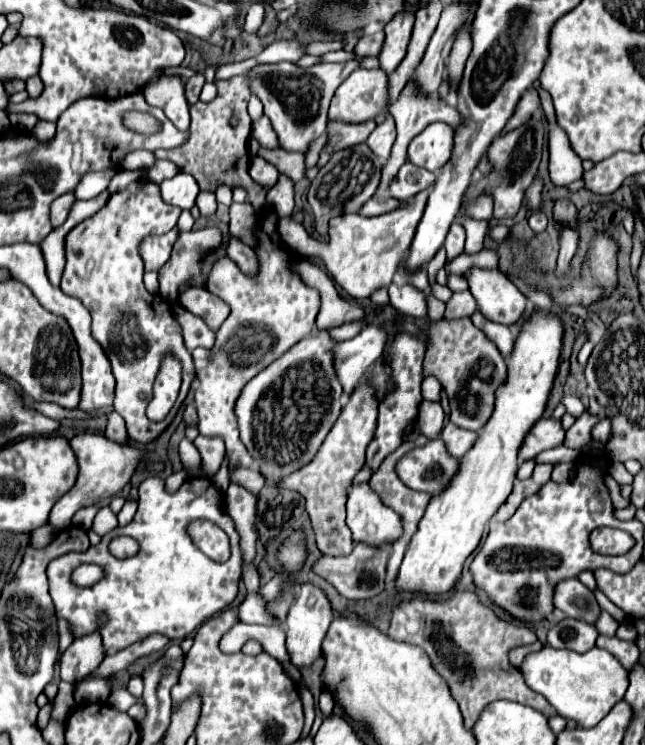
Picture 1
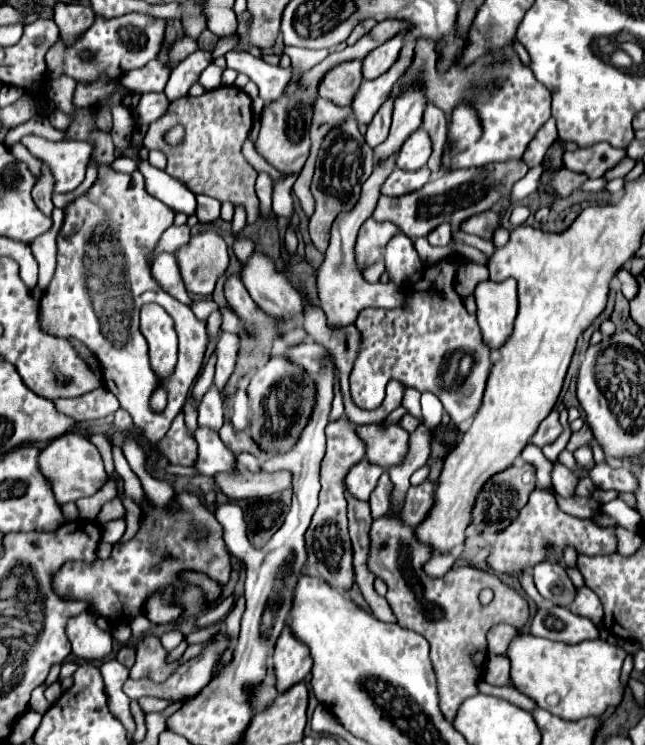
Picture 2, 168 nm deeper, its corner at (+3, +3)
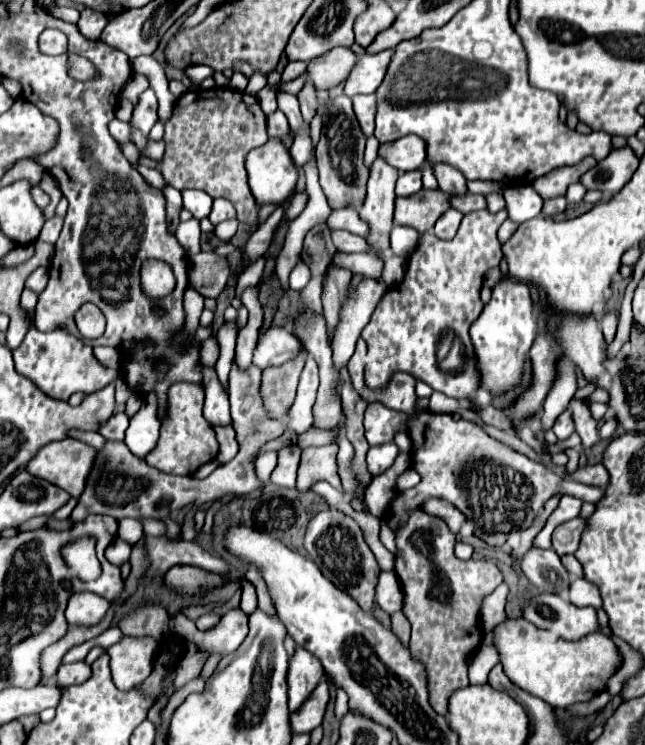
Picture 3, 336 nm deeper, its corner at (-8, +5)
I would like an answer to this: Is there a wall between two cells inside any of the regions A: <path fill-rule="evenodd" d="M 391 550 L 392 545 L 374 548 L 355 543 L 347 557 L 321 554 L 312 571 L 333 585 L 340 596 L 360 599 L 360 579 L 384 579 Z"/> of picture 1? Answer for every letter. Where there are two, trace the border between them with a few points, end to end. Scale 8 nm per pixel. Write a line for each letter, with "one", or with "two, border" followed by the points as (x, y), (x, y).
A: one

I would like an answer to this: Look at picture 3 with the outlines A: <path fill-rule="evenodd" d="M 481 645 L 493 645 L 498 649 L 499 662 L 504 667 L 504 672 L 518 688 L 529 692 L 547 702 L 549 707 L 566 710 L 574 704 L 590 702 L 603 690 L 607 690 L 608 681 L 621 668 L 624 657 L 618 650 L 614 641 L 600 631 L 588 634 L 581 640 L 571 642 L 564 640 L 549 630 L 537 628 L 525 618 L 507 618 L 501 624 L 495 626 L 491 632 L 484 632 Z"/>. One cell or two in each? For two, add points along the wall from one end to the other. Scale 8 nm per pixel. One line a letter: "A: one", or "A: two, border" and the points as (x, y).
A: one

